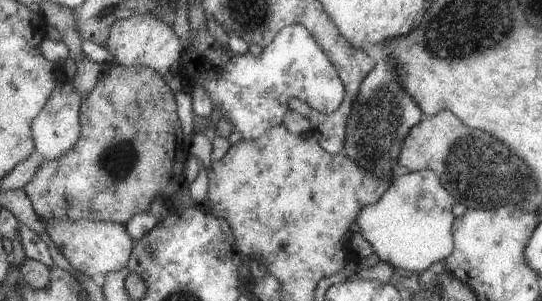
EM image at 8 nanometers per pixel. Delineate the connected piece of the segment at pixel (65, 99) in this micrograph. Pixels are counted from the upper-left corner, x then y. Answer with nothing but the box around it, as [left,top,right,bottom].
[33,83,81,161]

